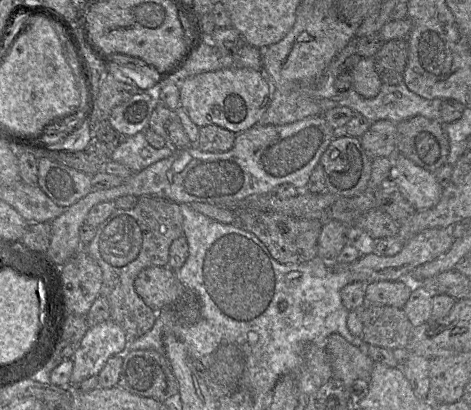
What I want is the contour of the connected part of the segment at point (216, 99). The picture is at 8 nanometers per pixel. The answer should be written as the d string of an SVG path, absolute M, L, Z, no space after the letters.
M225 68L180 78L180 105L198 127L217 125L236 135L249 130L269 107L272 85L263 70Z

